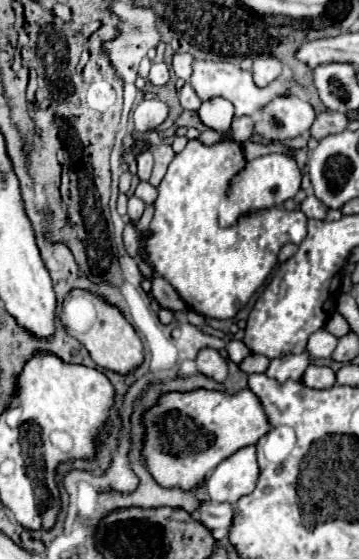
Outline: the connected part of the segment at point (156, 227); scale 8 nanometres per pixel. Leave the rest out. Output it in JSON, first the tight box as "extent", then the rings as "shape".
{"extent":[145,140,307,318],"shape":[[[189,140],[185,150],[175,154],[173,162],[167,168],[167,174],[159,184],[155,214],[149,224],[149,238],[145,242],[147,262],[175,288],[189,310],[205,318],[233,318],[263,286],[273,266],[277,264],[277,254],[281,246],[285,246],[287,242],[299,244],[307,236],[307,216],[301,210],[287,212],[273,206],[233,218],[233,210],[228,206],[227,192],[235,174],[243,170],[245,162],[247,160],[243,154],[243,146],[235,140],[221,140],[213,146],[205,146],[199,140]]]}

